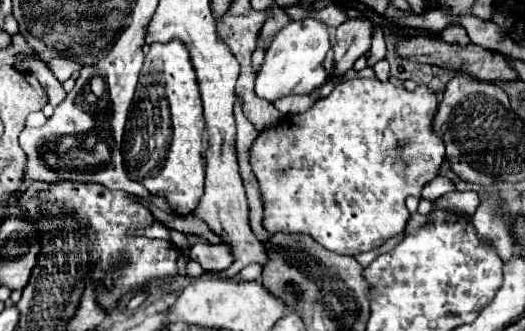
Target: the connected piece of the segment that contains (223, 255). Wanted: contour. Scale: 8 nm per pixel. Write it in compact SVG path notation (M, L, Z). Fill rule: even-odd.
M198 241L190 247L190 257L198 261L204 271L224 271L234 263L232 249L226 243L212 245L206 241Z

